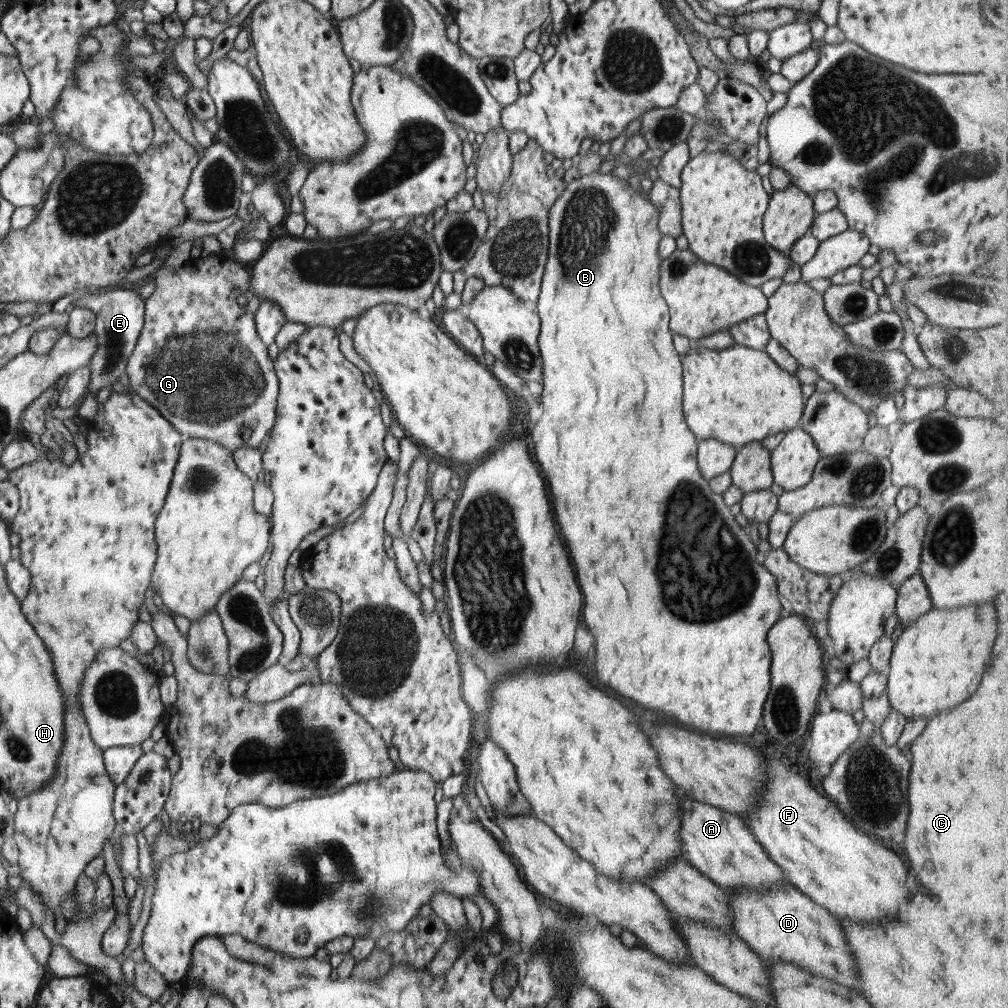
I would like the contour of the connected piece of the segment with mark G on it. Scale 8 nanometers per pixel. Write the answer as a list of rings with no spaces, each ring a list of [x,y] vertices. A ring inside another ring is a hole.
[[[224,254],[214,255],[205,259],[202,256],[199,258],[190,257],[181,267],[173,270],[166,268],[165,264],[163,264],[149,279],[152,279],[153,282],[156,281],[155,290],[150,298],[144,300],[146,305],[145,328],[141,330],[141,336],[129,357],[128,368],[126,369],[133,392],[136,392],[146,402],[161,411],[161,414],[173,423],[183,438],[211,439],[222,443],[222,446],[228,447],[231,451],[242,447],[258,448],[275,423],[279,380],[276,376],[273,362],[269,357],[267,346],[262,344],[261,338],[257,333],[255,316],[252,313],[246,313],[244,307],[238,304],[238,297],[242,294],[248,294],[250,289],[250,276],[246,272],[245,266],[236,261],[230,261]],[[243,426],[247,426],[251,432],[248,439],[245,439],[241,433]]]

